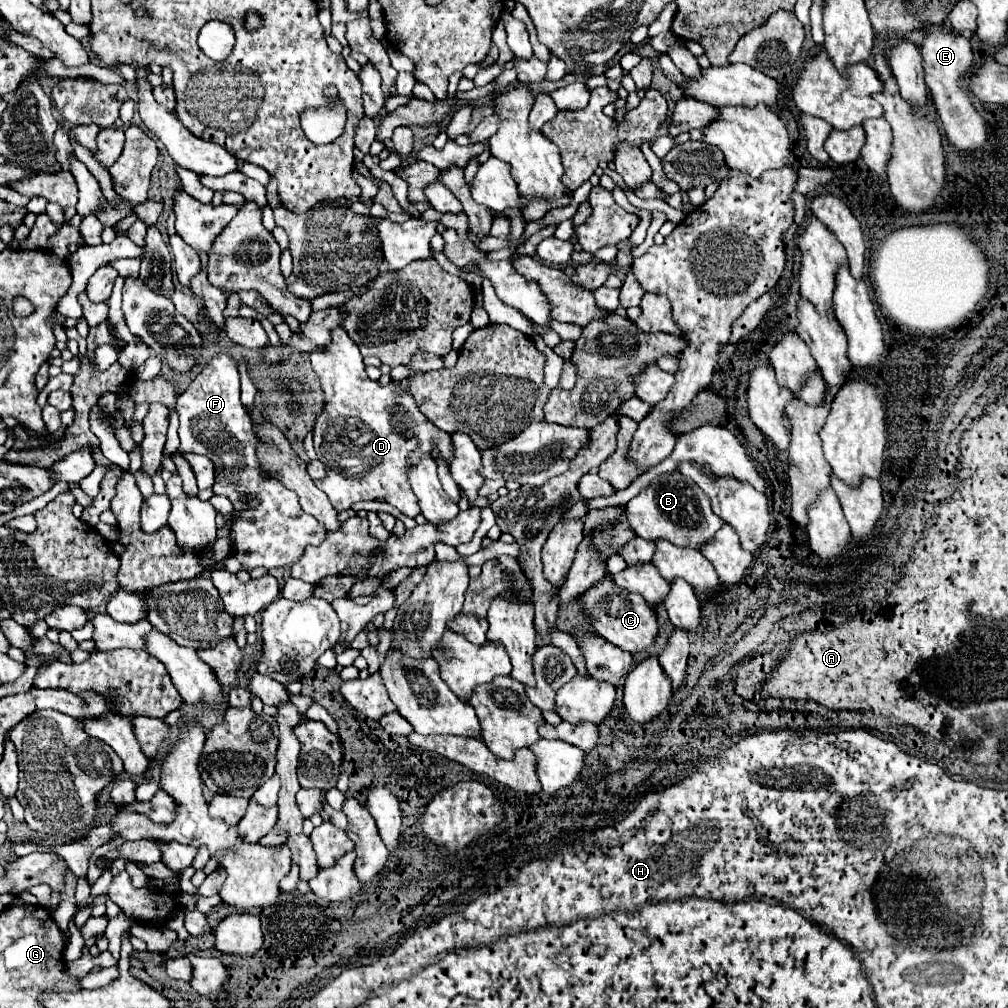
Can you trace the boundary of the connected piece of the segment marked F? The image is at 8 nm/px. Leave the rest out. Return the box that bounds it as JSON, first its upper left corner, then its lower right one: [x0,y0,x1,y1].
[175,354,327,572]

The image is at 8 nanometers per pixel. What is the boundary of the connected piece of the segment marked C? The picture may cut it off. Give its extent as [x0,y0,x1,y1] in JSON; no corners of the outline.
[581,580,659,654]

